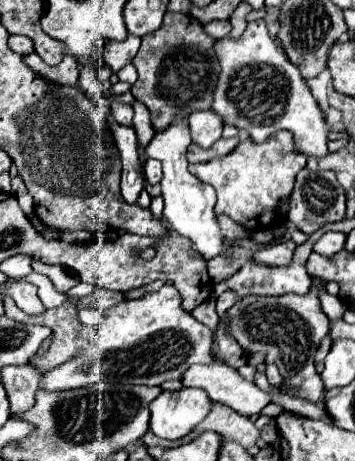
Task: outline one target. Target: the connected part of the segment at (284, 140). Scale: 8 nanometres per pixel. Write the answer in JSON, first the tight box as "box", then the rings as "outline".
{"box":[189,131,307,231],"outline":[[[277,131],[265,143],[241,141],[229,155],[211,159],[207,163],[189,165],[189,173],[199,177],[203,183],[213,185],[217,191],[215,215],[227,215],[235,223],[249,231],[265,229],[279,223],[279,201],[287,199],[295,175],[305,167],[307,155],[295,149],[295,139],[291,131]]]}

